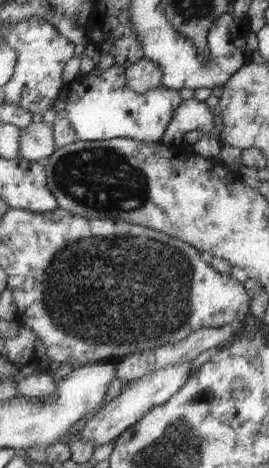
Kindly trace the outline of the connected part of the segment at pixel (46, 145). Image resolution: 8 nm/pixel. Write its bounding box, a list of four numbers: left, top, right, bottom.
[20,122,56,162]

